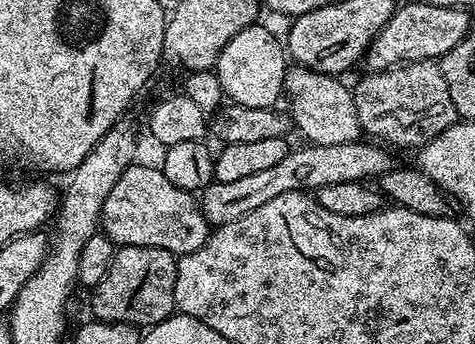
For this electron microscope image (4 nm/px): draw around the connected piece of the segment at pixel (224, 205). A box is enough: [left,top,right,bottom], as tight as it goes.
[198,141,397,227]

